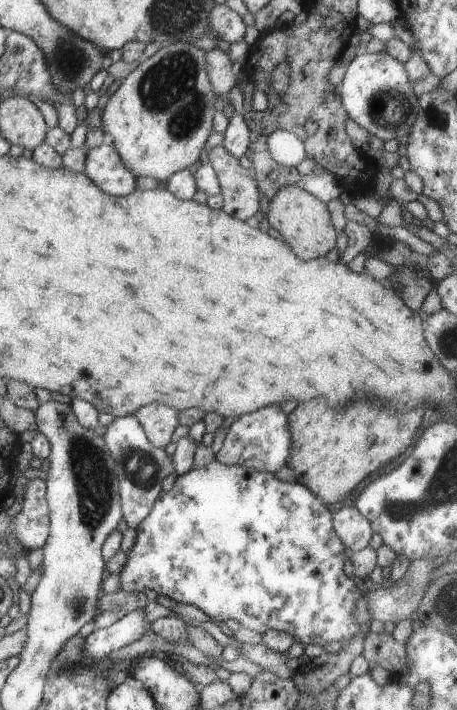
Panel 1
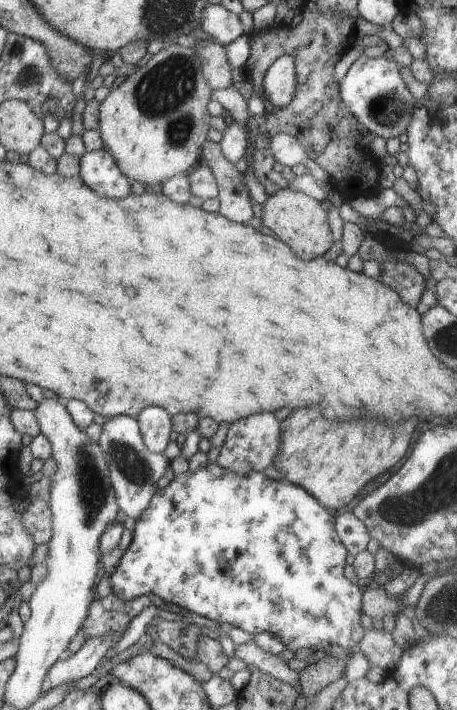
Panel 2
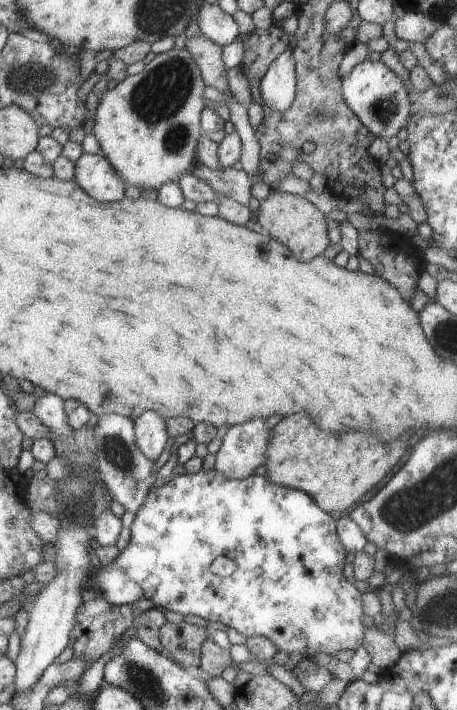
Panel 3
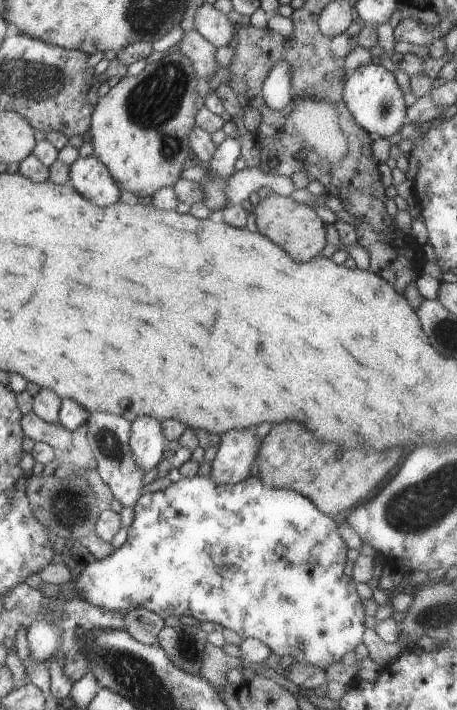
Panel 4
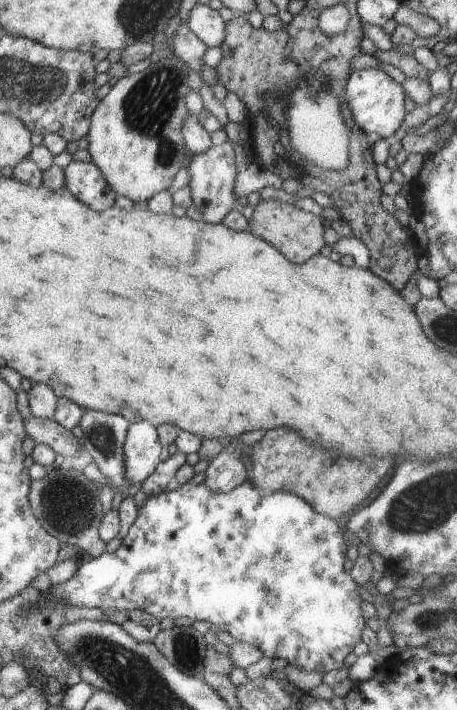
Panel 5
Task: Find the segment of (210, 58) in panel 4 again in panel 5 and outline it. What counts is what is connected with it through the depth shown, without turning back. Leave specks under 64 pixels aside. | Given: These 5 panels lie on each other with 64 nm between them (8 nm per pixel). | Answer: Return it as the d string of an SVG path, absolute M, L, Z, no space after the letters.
M186 23L179 24L172 42L172 55L178 57L192 70L199 72L203 66L203 58L208 48L202 40L200 40Z

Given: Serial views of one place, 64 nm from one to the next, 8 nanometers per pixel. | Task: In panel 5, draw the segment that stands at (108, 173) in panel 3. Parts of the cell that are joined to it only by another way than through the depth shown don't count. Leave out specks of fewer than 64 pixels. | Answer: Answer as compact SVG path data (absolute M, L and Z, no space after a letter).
M72 160L63 171L65 188L74 198L100 212L114 206L117 194L108 186L102 171L94 163Z

